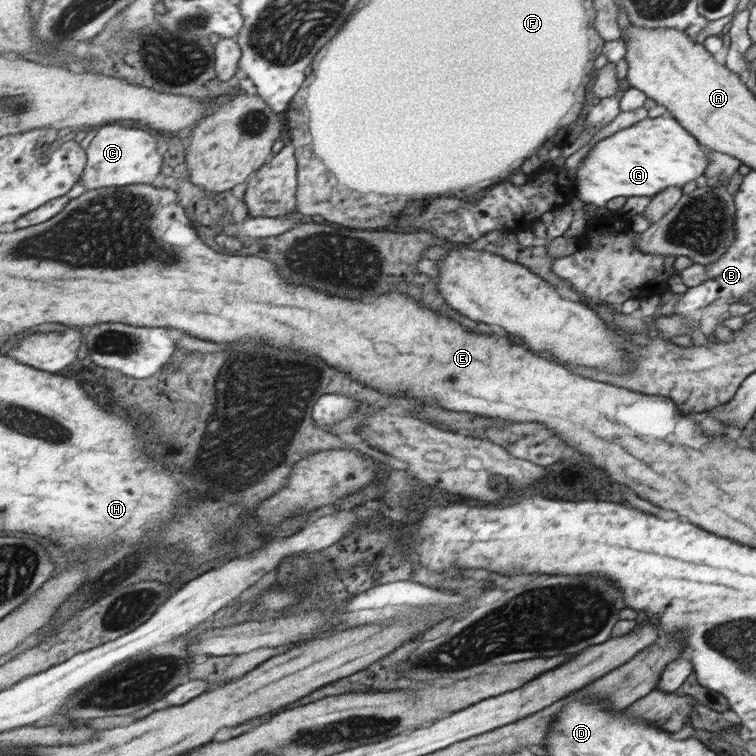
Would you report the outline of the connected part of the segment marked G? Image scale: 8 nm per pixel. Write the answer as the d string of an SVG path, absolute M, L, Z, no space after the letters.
M669 114L655 118L645 117L593 145L593 148L587 152L587 158L580 162L578 168L575 169L575 177L571 177L573 186L575 186L573 194L584 203L594 204L603 210L605 202L611 200L611 198L617 198L617 196L652 197L660 194L663 188L670 186L681 188L683 184L693 182L699 176L699 172L703 172L707 168L707 156L695 140L696 138L689 136L675 122L675 118L669 116Z

